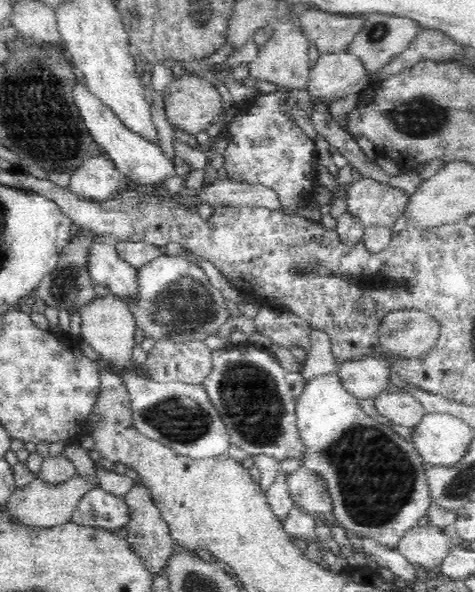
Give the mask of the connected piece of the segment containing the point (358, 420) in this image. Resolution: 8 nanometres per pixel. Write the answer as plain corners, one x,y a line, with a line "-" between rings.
337,367
327,369
326,372
317,374
312,374
307,371
305,385
298,397
295,413
297,414
300,437
304,439
306,447
308,447
306,454
304,454
301,459
301,466
316,471
316,473
322,475
322,477
326,479
326,483
329,485
330,495
332,495
332,501
334,501
332,512
334,516
336,516
336,520
346,530
354,530
360,539
367,538
368,540
379,542
380,546
397,550
397,546
402,540
402,537
407,533
407,530
414,528
414,526
418,524
418,520
427,514
430,506
433,505
432,500
434,500
434,494
429,486
428,477
424,470
426,464
424,462
424,458
420,455
420,451
416,449
416,445
414,445
412,441
409,442
408,440
404,440
404,438
401,438
396,432
394,432
394,430
392,430
392,428
380,423
377,419
368,415
368,413
362,409
361,399
356,397
356,395
353,395
352,391
344,387
344,381
342,381
342,377
338,375

